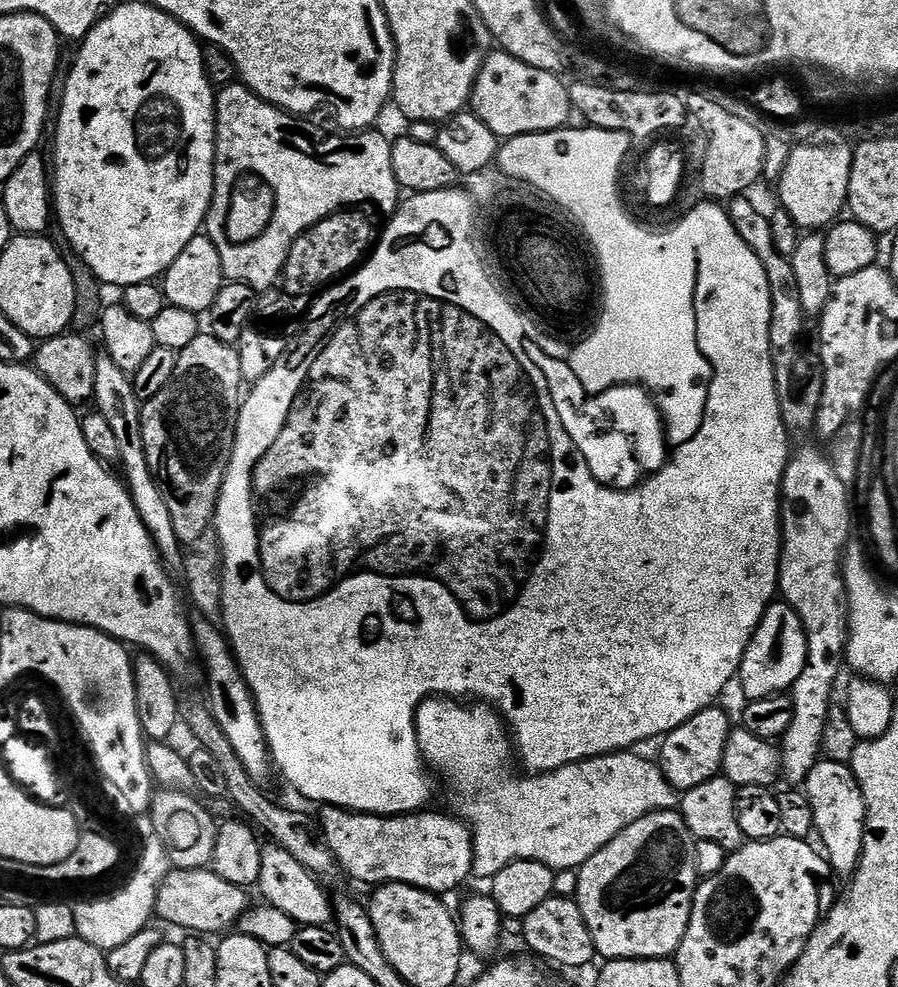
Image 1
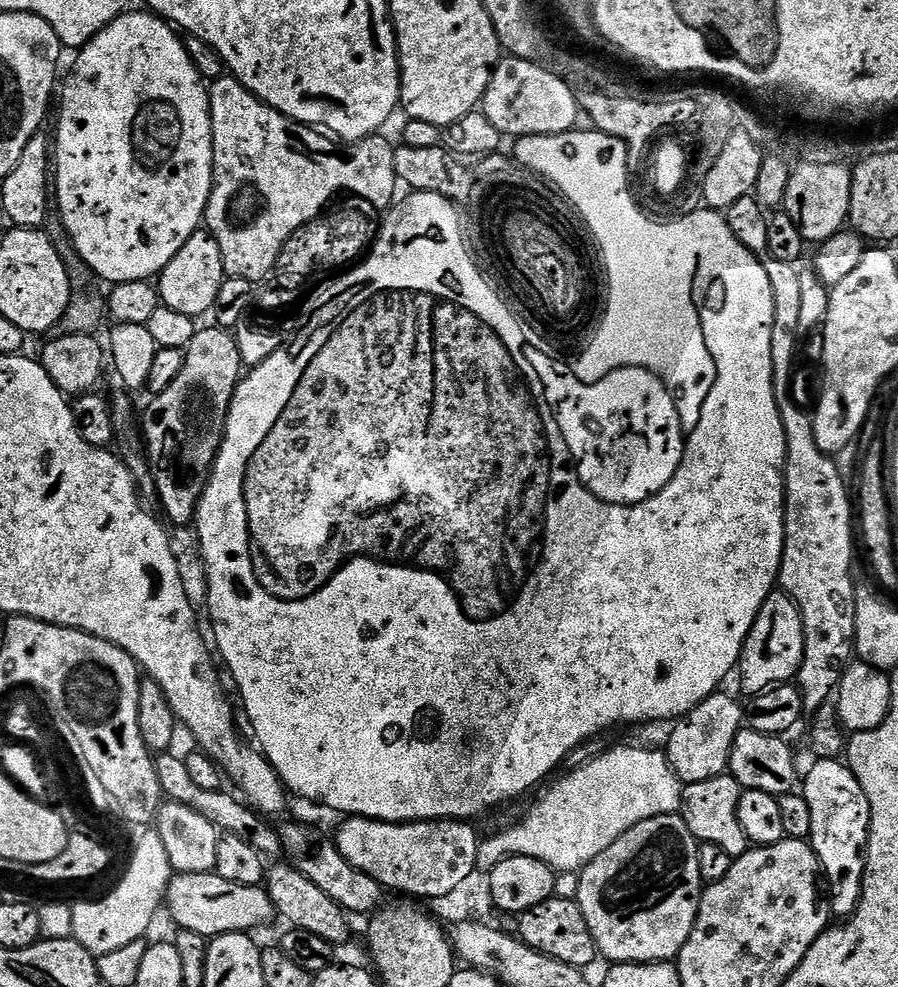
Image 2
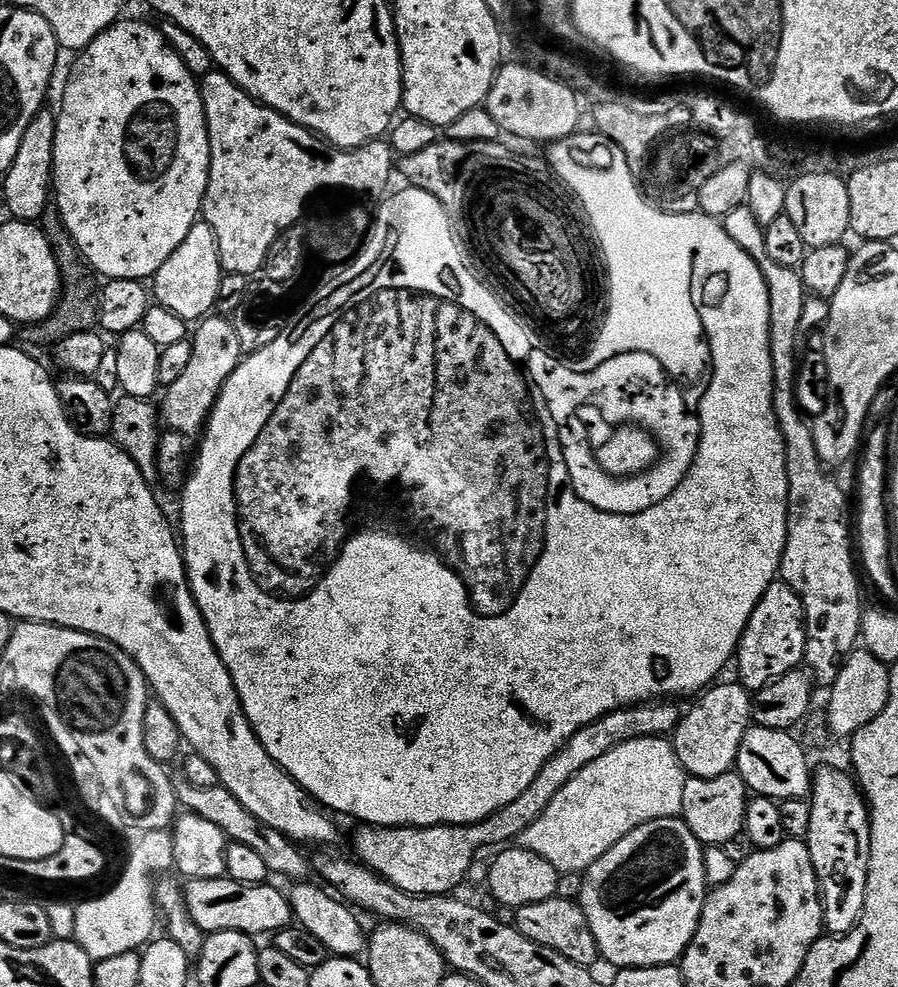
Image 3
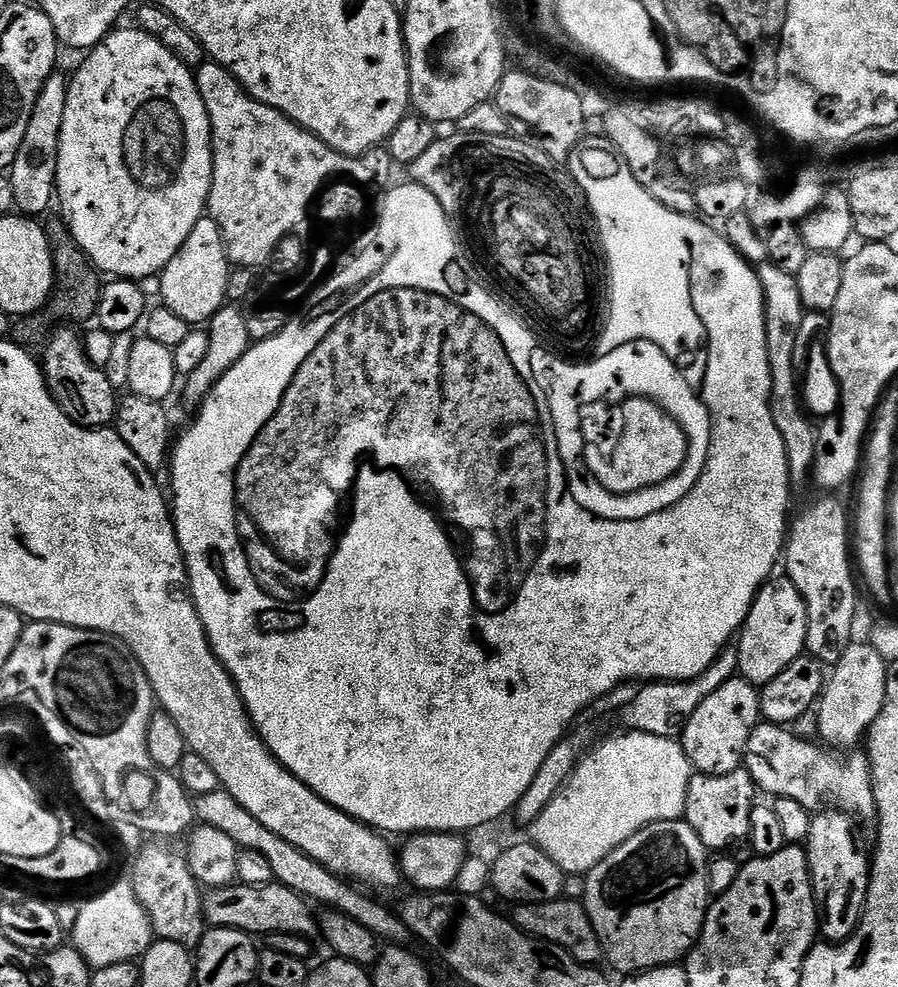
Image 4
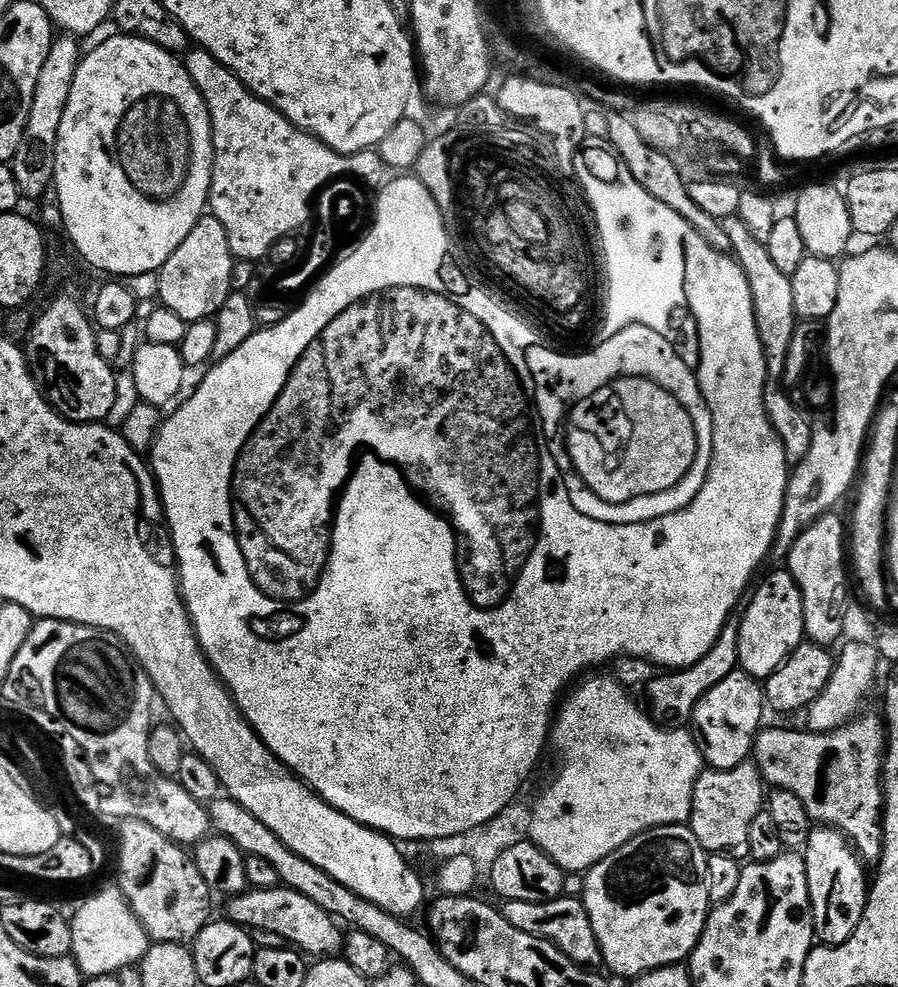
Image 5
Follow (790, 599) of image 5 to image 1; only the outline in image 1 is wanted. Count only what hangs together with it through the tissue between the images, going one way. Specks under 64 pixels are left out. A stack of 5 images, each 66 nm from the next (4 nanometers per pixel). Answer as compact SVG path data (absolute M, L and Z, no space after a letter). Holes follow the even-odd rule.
M773 602L769 604L760 624L754 630L746 646L744 661L740 663L738 685L744 691L743 699L761 700L767 696L787 693L798 682L802 666L808 664L808 639L804 633L798 614L789 604Z

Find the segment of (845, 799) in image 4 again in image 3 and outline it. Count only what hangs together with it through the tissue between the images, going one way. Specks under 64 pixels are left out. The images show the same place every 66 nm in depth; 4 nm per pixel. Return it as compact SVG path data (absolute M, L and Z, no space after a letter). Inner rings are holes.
M750 726L746 730L742 746L738 746L734 770L744 779L744 785L748 787L749 793L768 796L777 802L799 800L811 793L813 769L808 768L808 760L804 757L805 749L801 741L797 737L796 741L792 735L791 731L783 732L755 726Z

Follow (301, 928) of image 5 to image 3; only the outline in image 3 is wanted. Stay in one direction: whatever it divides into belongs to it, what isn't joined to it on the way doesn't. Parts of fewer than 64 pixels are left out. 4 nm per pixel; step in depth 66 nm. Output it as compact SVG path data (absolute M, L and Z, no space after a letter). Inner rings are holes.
M221 878L219 880L189 880L183 885L184 905L188 907L188 916L205 934L213 932L245 932L247 936L260 938L263 932L275 934L289 927L294 917L283 891L271 888L271 883L243 884L237 880Z

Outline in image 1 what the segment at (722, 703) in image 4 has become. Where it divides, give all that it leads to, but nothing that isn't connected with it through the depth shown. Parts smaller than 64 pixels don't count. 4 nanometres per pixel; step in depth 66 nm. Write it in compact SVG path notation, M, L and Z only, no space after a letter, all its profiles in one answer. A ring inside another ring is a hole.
M713 706L694 714L682 726L678 726L663 737L658 763L664 771L664 777L677 793L689 792L694 786L702 786L702 782L710 782L710 778L721 773L724 767L724 751L728 741L728 733L734 727L733 721L728 721L726 713L720 706Z

